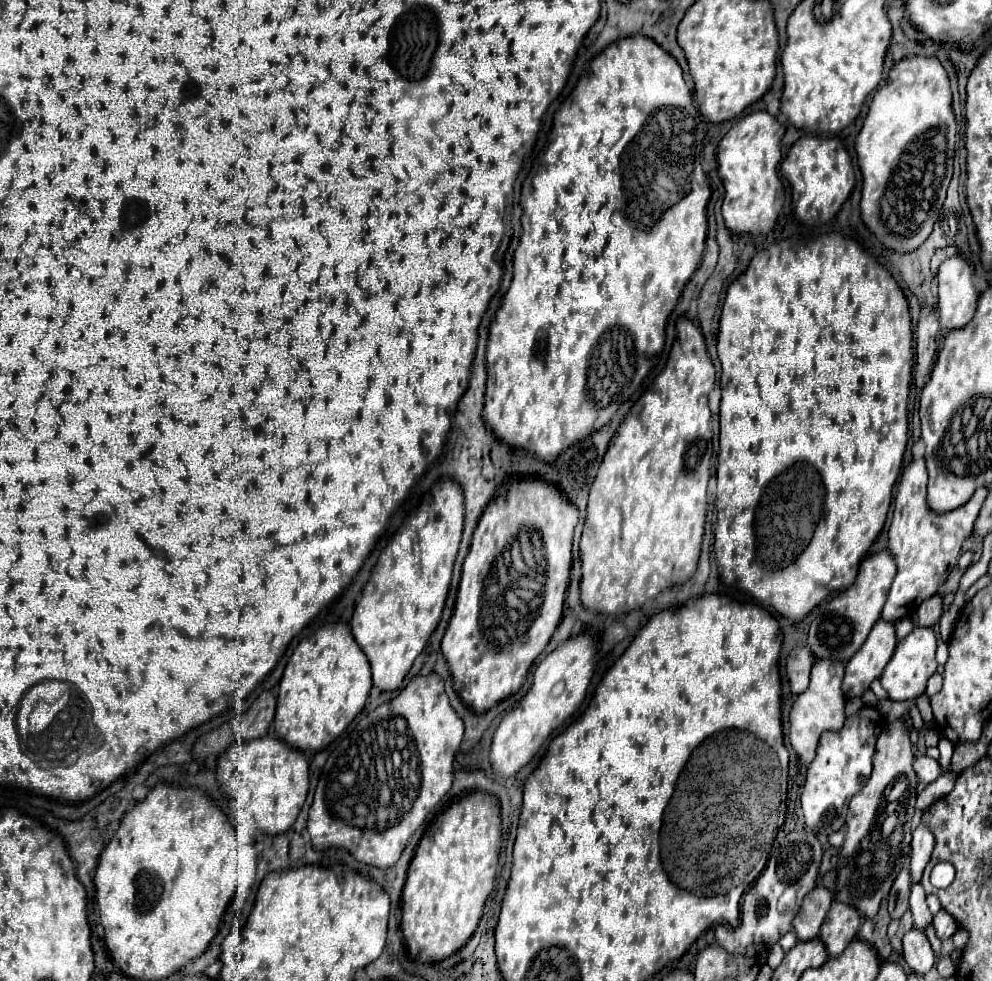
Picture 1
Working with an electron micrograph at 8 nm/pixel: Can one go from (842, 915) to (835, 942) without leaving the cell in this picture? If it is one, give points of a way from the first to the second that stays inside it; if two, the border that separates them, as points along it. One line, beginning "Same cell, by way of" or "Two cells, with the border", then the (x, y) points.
Same cell, by way of (833, 941)

